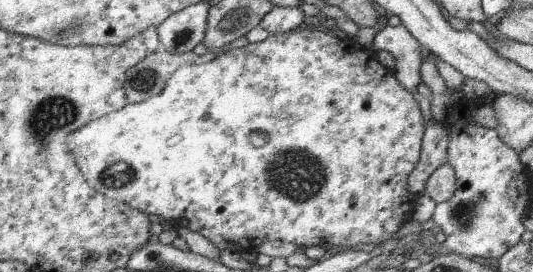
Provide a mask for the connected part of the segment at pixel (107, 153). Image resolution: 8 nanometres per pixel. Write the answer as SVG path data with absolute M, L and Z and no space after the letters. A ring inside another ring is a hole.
M295 28L286 32L279 32L269 34L267 39L260 42L251 42L244 47L231 48L229 51L221 52L217 54L211 61L204 64L187 64L177 68L177 71L169 78L166 86L161 93L155 94L149 97L149 99L129 104L119 111L107 114L100 117L98 120L92 120L91 123L85 124L81 129L68 137L68 148L72 151L79 169L83 172L83 175L97 188L100 192L103 192L107 197L114 200L126 203L133 209L145 212L146 214L153 213L160 215L162 222L166 225L185 226L193 231L197 231L206 237L217 249L223 250L225 248L231 251L237 252L239 255L246 256L251 253L257 253L257 247L264 241L285 241L289 243L296 243L301 248L311 247L312 245L320 246L335 246L335 245L359 245L359 243L376 243L377 241L387 241L391 238L395 238L397 231L401 229L401 225L410 219L414 208L415 200L421 197L421 193L417 193L417 198L414 199L410 192L409 178L410 173L417 167L420 160L420 151L422 150L422 139L426 131L425 123L421 116L421 108L417 99L413 96L413 93L409 89L405 88L403 84L397 79L393 70L382 66L377 60L377 55L374 51L370 51L367 48L359 47L359 45L353 45L351 38L340 39L331 35L330 32L319 31L319 29L300 29ZM255 133L261 133L265 135L265 143L263 145L253 145L251 137Z

